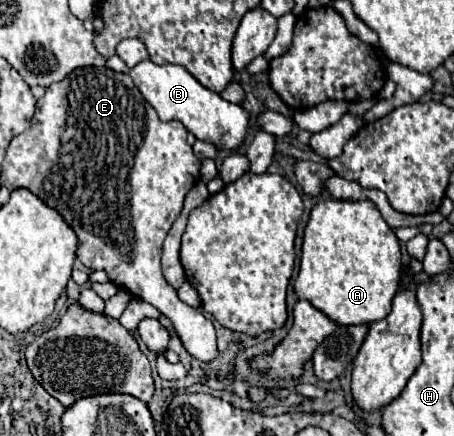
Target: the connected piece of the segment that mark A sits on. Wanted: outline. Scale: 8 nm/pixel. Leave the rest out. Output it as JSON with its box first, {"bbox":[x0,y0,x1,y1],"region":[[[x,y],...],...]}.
{"bbox":[293,199,401,325],"region":[[[329,199],[311,209],[301,249],[301,269],[293,287],[299,299],[307,299],[339,325],[365,325],[381,321],[391,313],[391,301],[399,287],[401,247],[393,229],[381,217],[373,201],[343,201]]]}

